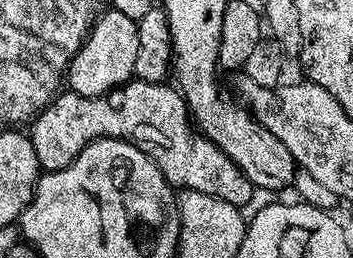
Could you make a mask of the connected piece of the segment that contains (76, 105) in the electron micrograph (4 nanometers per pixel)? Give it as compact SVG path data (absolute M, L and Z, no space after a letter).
M132 79L120 88L102 93L100 97L86 97L70 91L60 92L29 125L29 136L33 149L37 151L40 170L52 173L61 167L69 167L69 163L73 163L75 156L90 141L96 141L99 137L116 137L133 143L138 149L145 151L145 155L149 155L149 159L153 159L153 163L157 163L168 186L176 185L176 190L179 191L184 189L205 191L205 195L225 199L225 203L246 207L251 201L251 196L256 196L255 186L249 183L249 179L245 179L245 175L235 166L233 159L229 159L229 155L225 155L225 151L218 149L209 138L199 132L188 114L187 102L183 100L182 93L178 88L171 86L170 89L169 86L170 84L158 81Z

